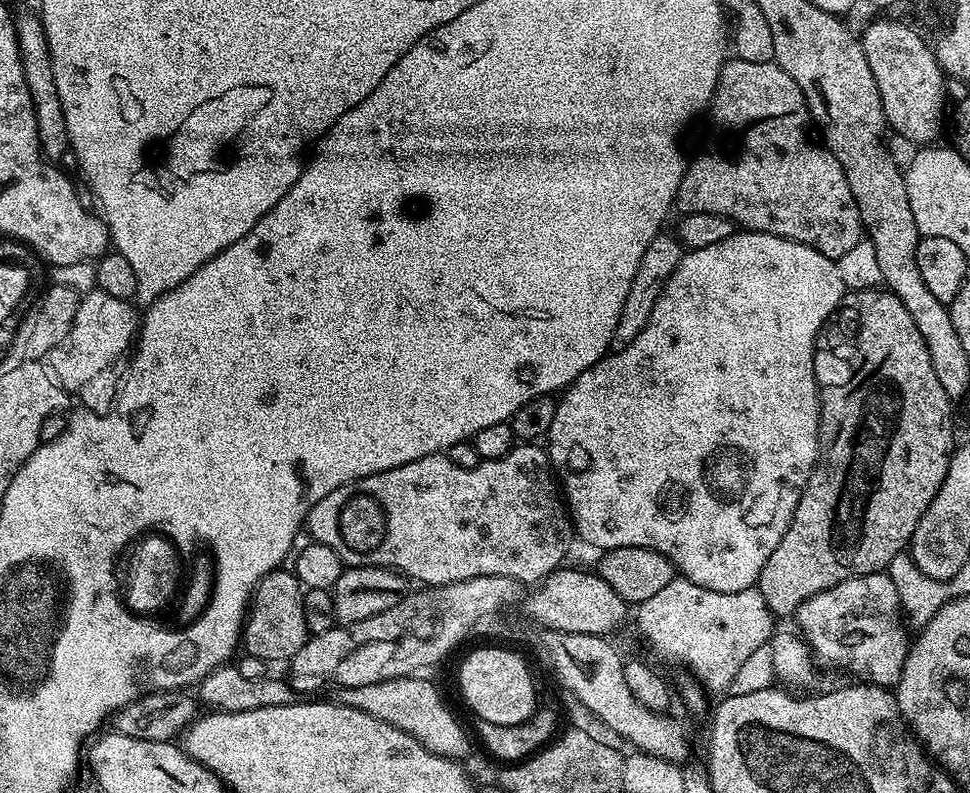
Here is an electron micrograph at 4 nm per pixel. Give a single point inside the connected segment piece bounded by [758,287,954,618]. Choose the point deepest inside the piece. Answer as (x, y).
(885, 443)

